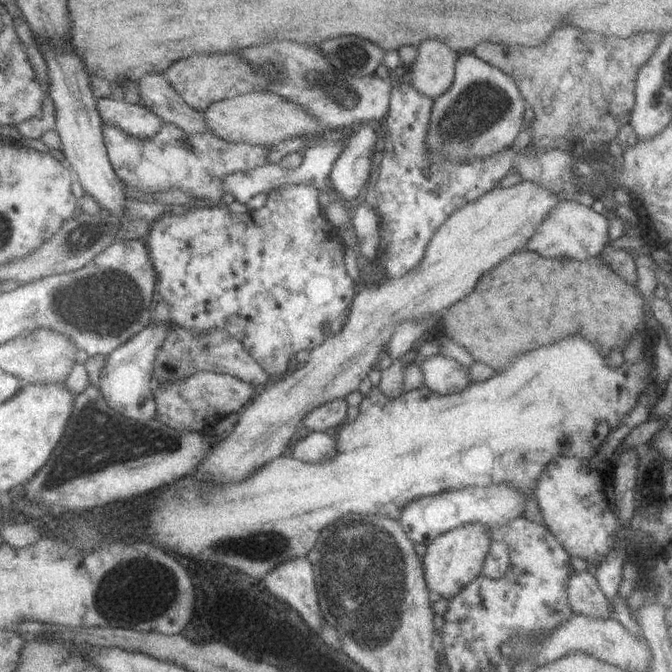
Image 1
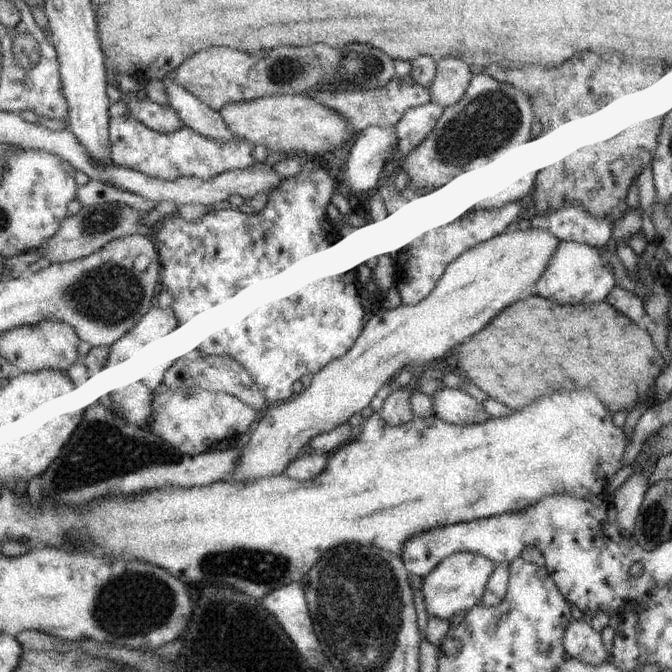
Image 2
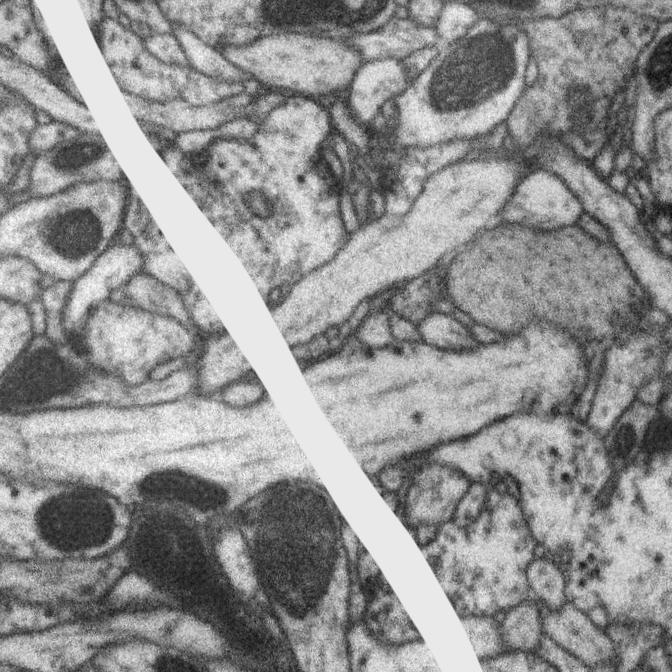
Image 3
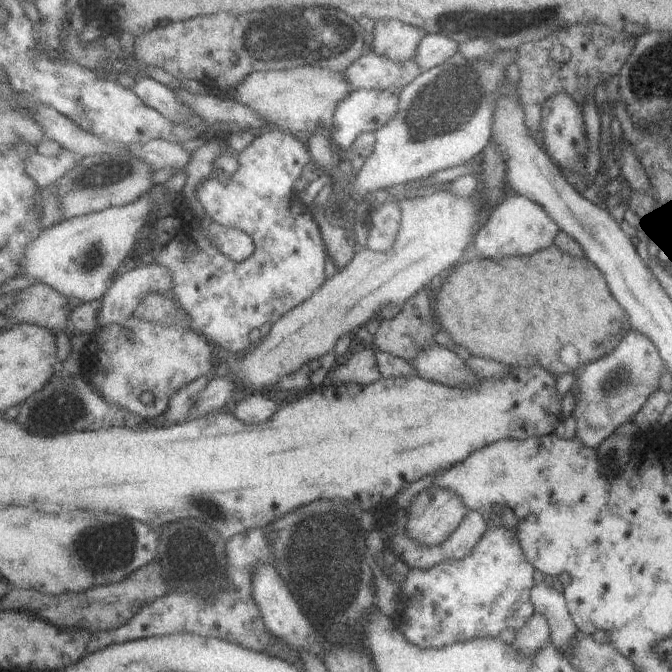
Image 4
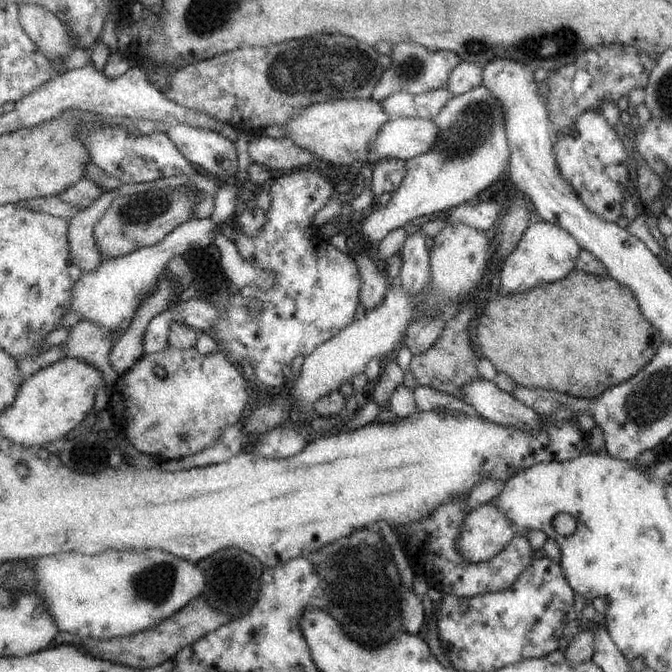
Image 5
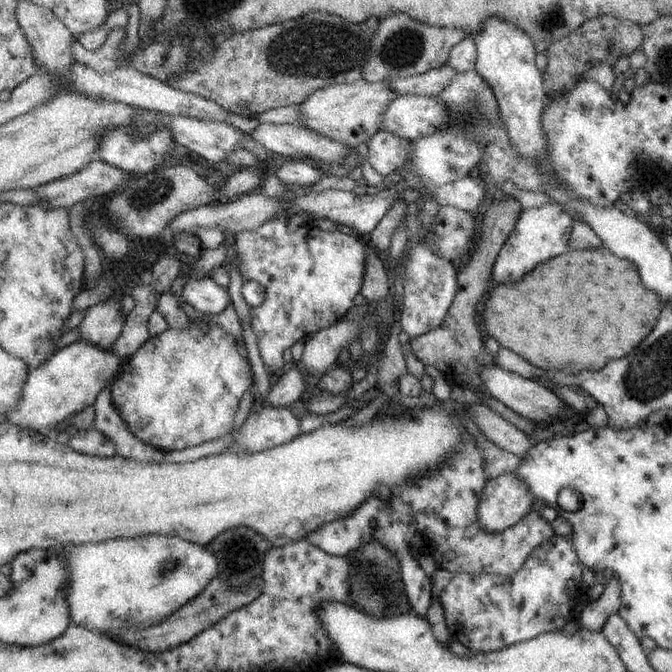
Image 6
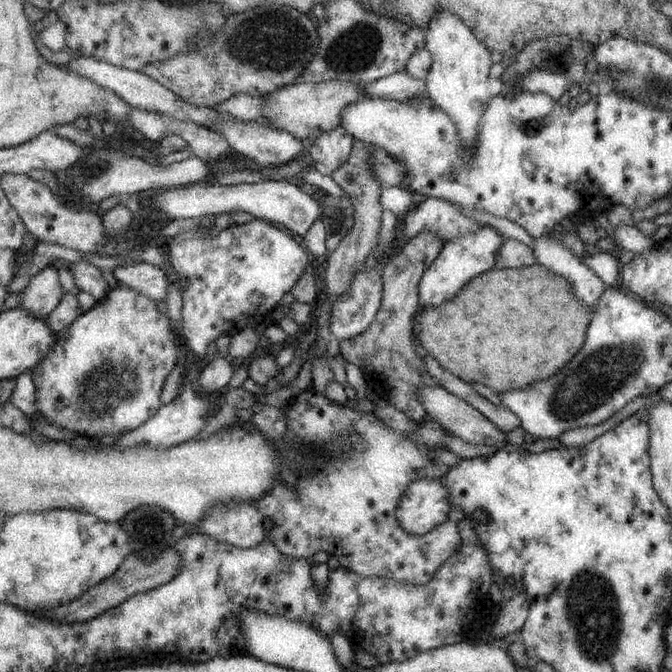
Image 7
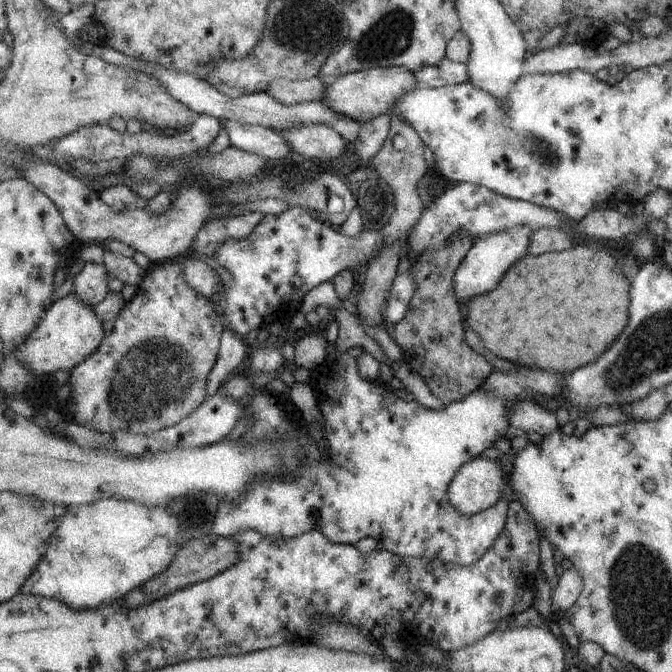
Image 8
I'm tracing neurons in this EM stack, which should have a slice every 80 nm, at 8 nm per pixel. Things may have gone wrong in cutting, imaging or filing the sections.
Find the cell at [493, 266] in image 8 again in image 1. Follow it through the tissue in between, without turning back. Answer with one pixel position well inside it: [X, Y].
[573, 231]

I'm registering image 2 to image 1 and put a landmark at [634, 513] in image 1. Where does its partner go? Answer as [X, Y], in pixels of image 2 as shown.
[628, 558]

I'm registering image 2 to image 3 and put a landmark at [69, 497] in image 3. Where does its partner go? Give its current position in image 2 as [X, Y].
[135, 578]

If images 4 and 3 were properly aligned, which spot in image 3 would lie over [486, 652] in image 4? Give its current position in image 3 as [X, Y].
[486, 626]

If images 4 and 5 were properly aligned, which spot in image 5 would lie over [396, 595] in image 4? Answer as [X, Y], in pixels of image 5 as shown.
[437, 624]

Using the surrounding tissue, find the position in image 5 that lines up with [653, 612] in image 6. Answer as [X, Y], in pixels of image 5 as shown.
[644, 639]

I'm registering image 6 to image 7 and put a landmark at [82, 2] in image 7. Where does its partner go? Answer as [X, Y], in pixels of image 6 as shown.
[126, 24]

